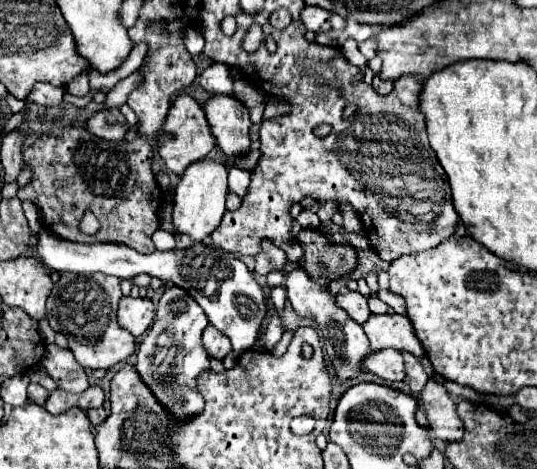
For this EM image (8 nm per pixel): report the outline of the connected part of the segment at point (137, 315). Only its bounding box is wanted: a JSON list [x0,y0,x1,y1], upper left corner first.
[118,297,154,337]

